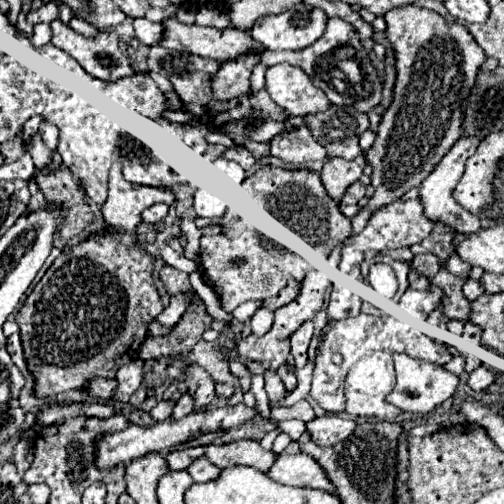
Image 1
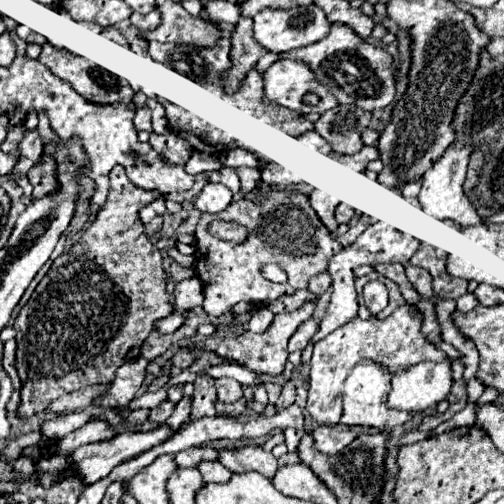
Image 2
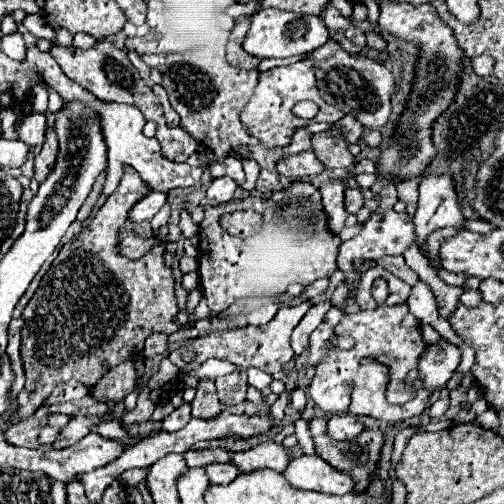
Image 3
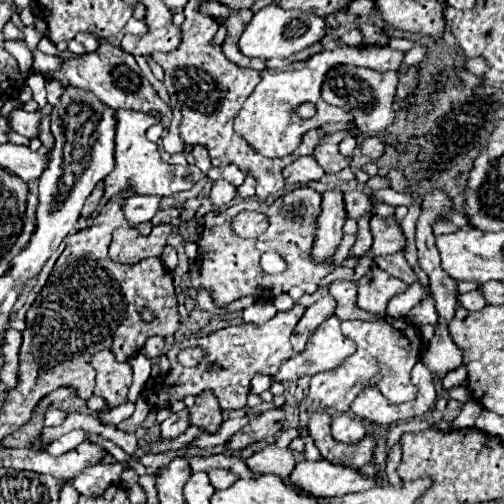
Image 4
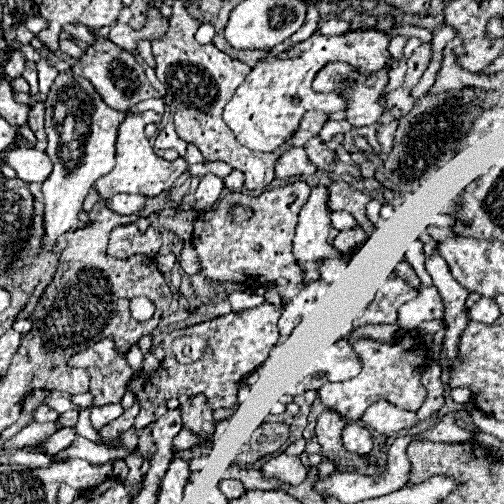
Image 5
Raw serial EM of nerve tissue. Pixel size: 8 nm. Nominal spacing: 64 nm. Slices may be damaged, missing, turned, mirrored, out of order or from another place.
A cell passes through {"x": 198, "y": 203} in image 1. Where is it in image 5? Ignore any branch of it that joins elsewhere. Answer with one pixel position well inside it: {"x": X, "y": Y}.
{"x": 209, "y": 191}

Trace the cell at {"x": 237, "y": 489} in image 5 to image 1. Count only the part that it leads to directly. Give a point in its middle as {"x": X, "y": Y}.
{"x": 200, "y": 470}

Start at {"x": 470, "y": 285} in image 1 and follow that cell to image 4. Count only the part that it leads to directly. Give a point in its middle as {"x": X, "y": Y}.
{"x": 472, "y": 301}

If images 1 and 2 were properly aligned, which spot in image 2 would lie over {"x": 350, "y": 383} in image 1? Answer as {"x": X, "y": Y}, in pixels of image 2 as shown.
{"x": 346, "y": 391}

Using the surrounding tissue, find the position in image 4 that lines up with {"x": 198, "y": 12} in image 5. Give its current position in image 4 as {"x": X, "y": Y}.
{"x": 207, "y": 20}

